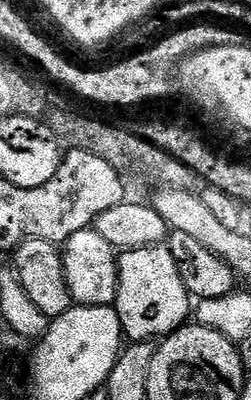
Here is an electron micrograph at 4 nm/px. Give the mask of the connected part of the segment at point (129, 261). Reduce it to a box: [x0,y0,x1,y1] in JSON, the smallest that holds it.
[115,245,194,342]

